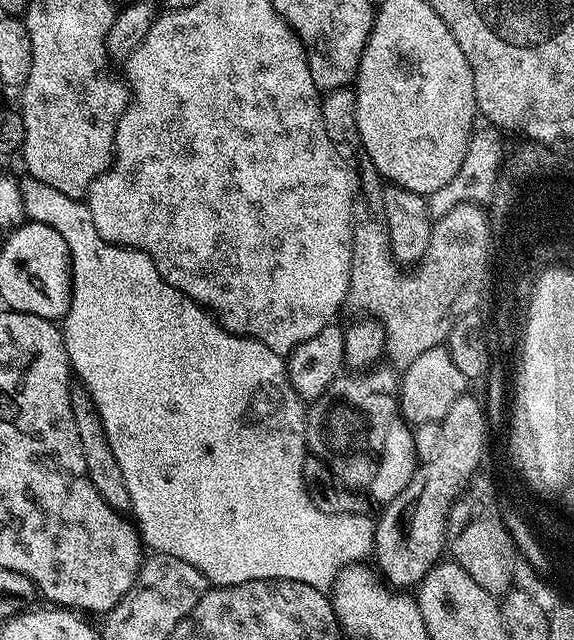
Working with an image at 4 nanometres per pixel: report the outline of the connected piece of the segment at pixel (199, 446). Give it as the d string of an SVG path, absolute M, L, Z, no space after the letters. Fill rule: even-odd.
M30 178L24 179L19 188L26 219L37 224L53 226L53 230L57 230L57 234L61 234L61 238L65 238L69 246L71 305L61 320L66 358L78 383L91 395L97 414L101 418L101 426L105 428L105 438L113 450L113 458L117 458L117 466L121 466L121 475L124 476L125 486L129 489L130 511L135 512L133 520L142 543L152 553L169 554L173 558L181 558L181 562L189 562L189 566L197 566L203 577L215 586L254 580L292 580L305 582L319 592L327 592L335 585L337 574L348 564L366 561L375 550L376 521L372 517L370 520L369 517L363 516L364 514L334 516L313 503L304 482L303 464L309 457L305 438L307 413L304 401L291 389L286 359L251 336L239 336L230 332L196 300L169 286L169 282L161 278L157 266L153 266L149 254L136 248L127 248L123 244L105 242L105 238L97 234L91 211L82 199L69 198L61 194L61 190L53 190L53 186L45 186L45 182Z

